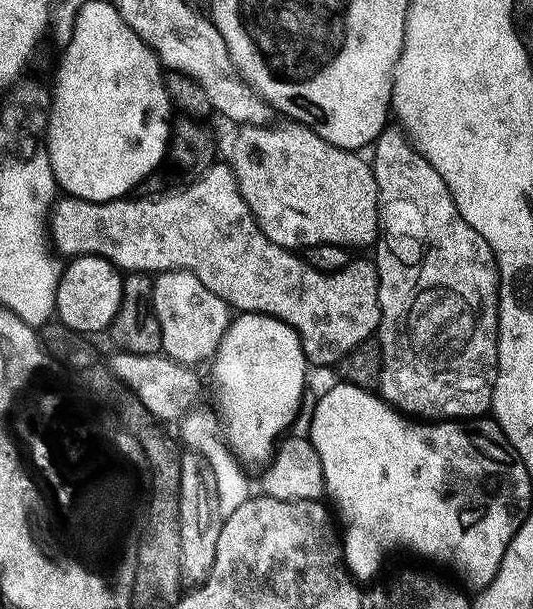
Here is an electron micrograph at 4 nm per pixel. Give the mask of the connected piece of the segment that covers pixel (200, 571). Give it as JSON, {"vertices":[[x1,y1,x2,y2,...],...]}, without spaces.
{"vertices":[[189,453,181,460,181,476,179,477,179,537,181,552,179,553,179,569,181,581,186,588,200,587,211,573,215,565,215,545,219,541,223,518,211,502,210,484,200,479,203,473,203,460,196,453]]}

